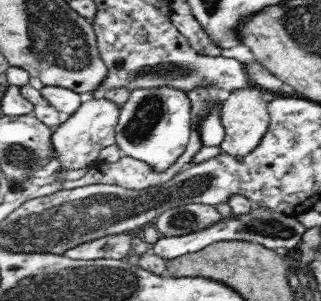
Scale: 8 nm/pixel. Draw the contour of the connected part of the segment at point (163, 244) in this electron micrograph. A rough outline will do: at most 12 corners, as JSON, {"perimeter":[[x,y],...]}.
{"perimeter":[[254,205],[206,229],[150,246],[169,260],[218,241],[292,249],[305,227],[295,216]]}

